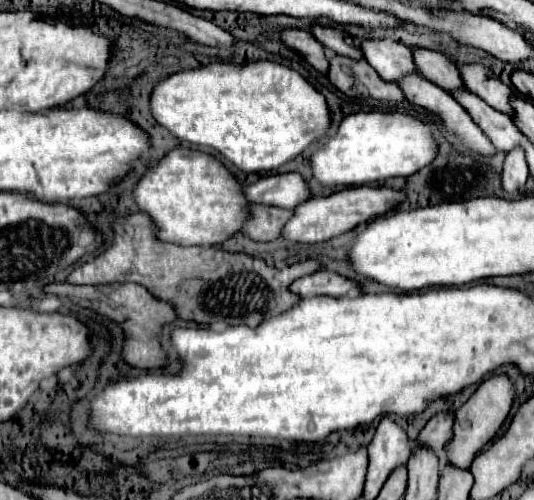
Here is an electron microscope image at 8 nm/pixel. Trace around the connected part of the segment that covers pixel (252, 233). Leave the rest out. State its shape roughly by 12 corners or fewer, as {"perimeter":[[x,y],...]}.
{"perimeter":[[250,206],[244,232],[258,242],[282,236],[290,214],[278,206]]}

